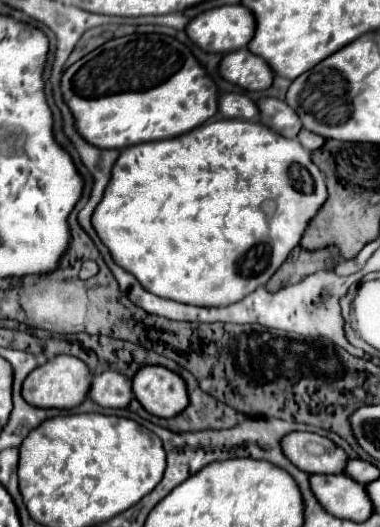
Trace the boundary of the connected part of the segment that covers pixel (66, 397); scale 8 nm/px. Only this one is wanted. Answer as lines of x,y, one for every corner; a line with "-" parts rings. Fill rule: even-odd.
56,356
28,374
22,386
22,394
26,402
32,402
32,406
38,408
74,408
86,400
90,384
92,384
92,372
80,358

